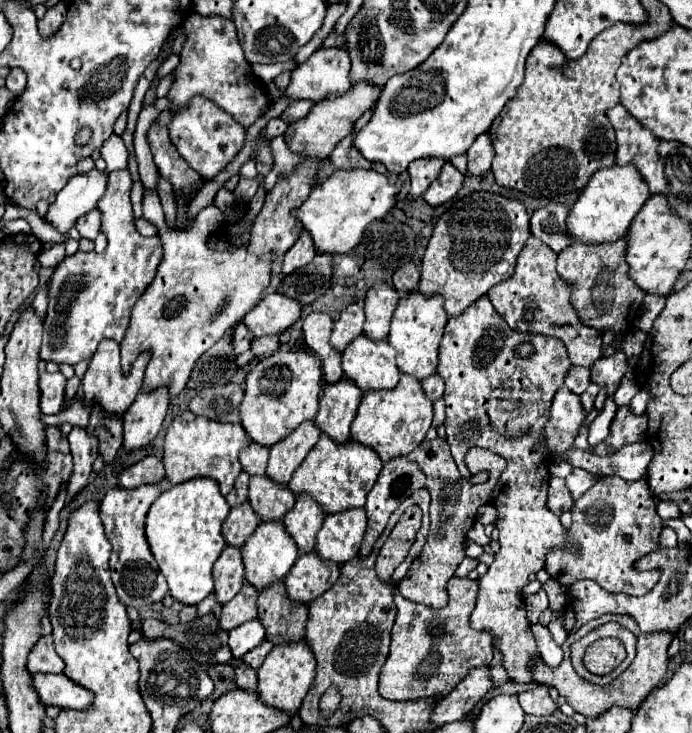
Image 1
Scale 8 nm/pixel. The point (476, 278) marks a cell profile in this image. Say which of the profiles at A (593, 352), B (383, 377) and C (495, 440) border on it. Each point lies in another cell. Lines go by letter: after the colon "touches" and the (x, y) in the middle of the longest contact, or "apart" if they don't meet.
A: touches (514, 268)
B: apart
C: touches (467, 307)

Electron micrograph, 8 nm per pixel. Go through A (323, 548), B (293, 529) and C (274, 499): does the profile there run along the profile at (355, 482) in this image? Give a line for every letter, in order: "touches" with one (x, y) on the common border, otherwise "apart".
A: touches (344, 511)
B: touches (314, 501)
C: touches (291, 491)

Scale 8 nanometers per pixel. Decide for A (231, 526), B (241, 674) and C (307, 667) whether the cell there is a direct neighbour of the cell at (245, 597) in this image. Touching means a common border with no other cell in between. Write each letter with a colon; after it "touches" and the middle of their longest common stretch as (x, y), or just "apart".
A: apart
B: apart
C: apart

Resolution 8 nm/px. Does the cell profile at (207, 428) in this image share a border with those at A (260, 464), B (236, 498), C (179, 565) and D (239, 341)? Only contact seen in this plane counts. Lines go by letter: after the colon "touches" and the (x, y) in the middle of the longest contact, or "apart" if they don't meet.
A: touches (239, 455)
B: touches (234, 484)
C: touches (197, 478)
D: apart

